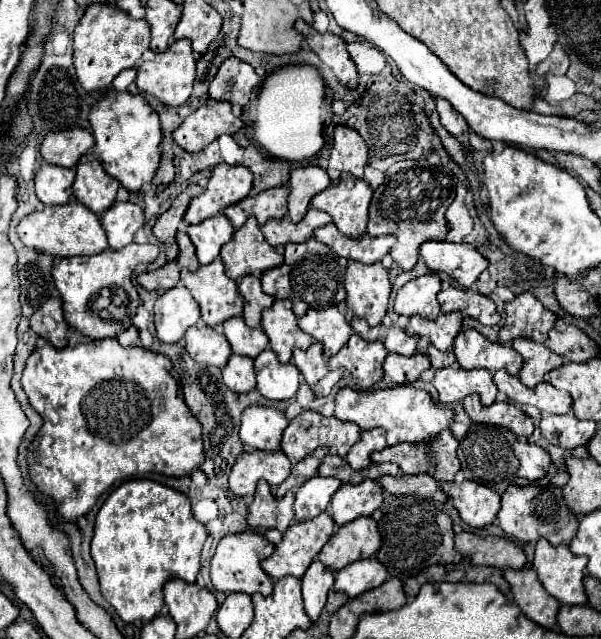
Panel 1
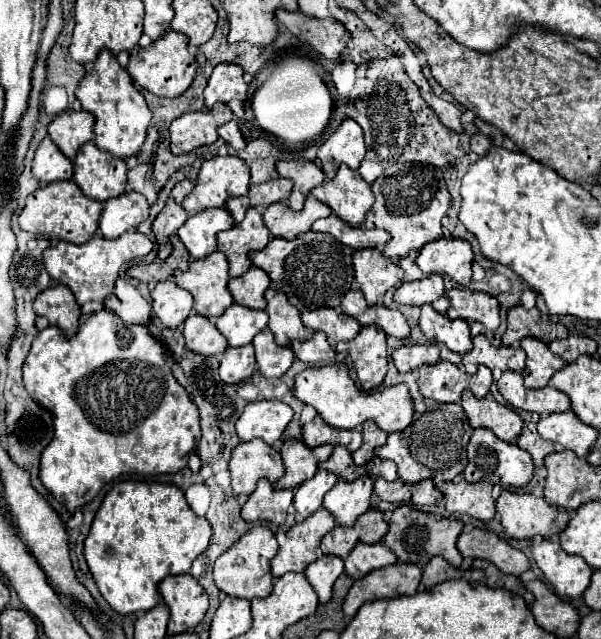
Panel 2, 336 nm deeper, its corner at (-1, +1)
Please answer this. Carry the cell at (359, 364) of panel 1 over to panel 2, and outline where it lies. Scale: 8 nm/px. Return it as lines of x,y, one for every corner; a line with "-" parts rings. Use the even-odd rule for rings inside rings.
377,325
361,327
359,335
347,342
336,345
338,353
347,352
355,369
357,379
365,391
379,387
388,371
387,345
385,345
385,331
377,329

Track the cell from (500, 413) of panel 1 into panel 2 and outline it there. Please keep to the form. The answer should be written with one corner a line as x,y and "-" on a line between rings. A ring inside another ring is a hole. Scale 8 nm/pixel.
465,391
461,407
465,409
471,427
491,429
499,439
513,441
523,429
523,419
513,409
497,403
495,399
477,399
471,391

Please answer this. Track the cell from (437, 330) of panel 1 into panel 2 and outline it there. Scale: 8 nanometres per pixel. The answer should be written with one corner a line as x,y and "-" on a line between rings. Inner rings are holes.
431,305
421,307
419,327
431,343
443,343
451,351
463,355
471,349
469,325
463,319
449,319
431,309

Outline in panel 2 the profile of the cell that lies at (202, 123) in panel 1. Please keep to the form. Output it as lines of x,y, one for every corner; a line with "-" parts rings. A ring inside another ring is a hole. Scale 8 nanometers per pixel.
215,105
209,111
197,113
183,113
177,117
169,131
171,131
171,151
175,155
189,153
201,145
211,145
217,141
217,129
231,121
231,109
227,105

